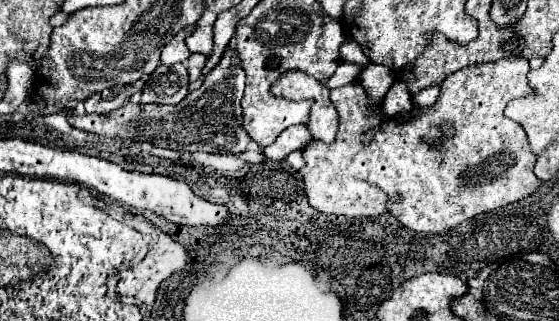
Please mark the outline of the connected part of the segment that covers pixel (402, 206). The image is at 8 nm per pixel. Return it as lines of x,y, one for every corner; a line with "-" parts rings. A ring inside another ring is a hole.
500,59
448,75
432,107
414,107
402,117
388,118
372,141
356,143
344,175
378,185
388,197
398,197
396,203
388,203
388,213
406,229
422,233
442,233
480,213
528,197
542,183
532,171
536,157
520,123
504,117
504,107
528,93
528,71
526,59
-
444,121
460,125
454,139
444,139
438,147
420,143
420,139
436,139
436,125

